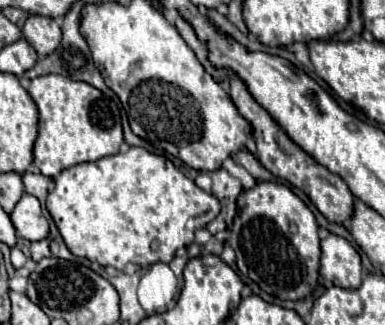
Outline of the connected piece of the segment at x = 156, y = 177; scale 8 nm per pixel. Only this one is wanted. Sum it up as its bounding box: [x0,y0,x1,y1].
[46,148,220,270]

